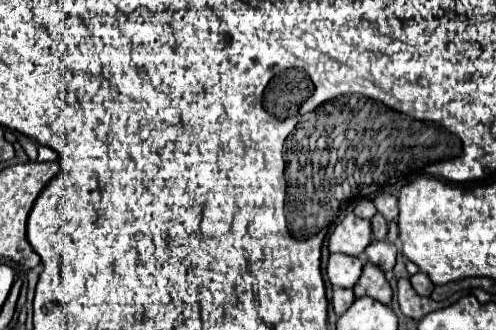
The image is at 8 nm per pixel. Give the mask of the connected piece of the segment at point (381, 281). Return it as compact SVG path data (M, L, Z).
M364 264L362 276L354 286L354 296L362 298L362 296L370 296L382 304L390 304L392 302L392 288L384 278L384 272L378 266L372 264Z

